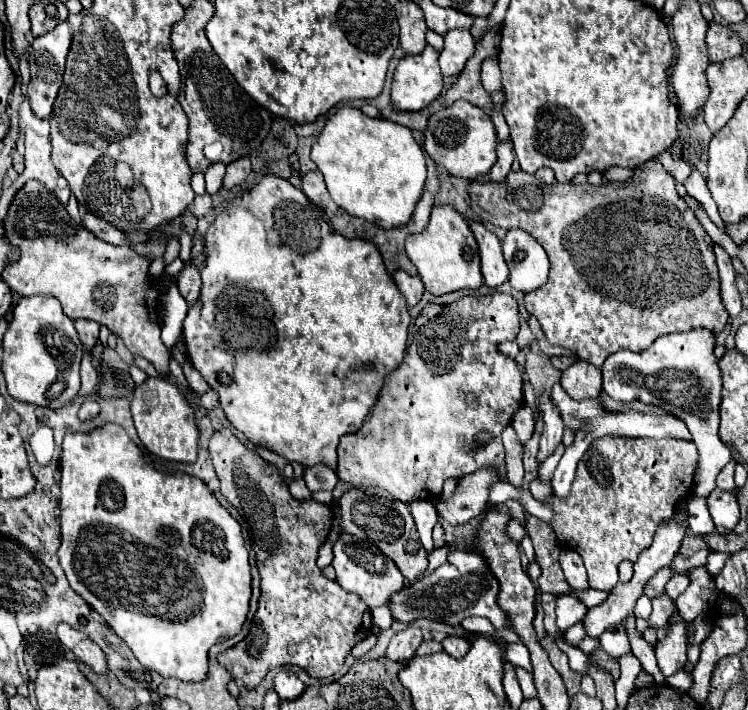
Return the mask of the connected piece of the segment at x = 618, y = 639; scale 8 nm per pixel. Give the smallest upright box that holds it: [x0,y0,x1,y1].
[598,620,630,658]

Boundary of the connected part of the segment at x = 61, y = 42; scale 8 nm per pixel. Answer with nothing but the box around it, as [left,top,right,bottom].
[28,22,70,120]

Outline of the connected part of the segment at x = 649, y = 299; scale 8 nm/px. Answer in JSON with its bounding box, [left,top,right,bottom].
[470,158,728,366]

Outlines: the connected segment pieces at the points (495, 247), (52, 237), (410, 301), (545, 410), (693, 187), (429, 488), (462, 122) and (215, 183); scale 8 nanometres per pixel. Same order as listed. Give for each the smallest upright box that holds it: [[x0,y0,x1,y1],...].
[[468,218,508,288],[2,180,186,376],[394,270,424,306],[538,394,564,464],[684,170,726,233],[338,292,524,504],[424,100,496,180],[204,162,226,196]]

